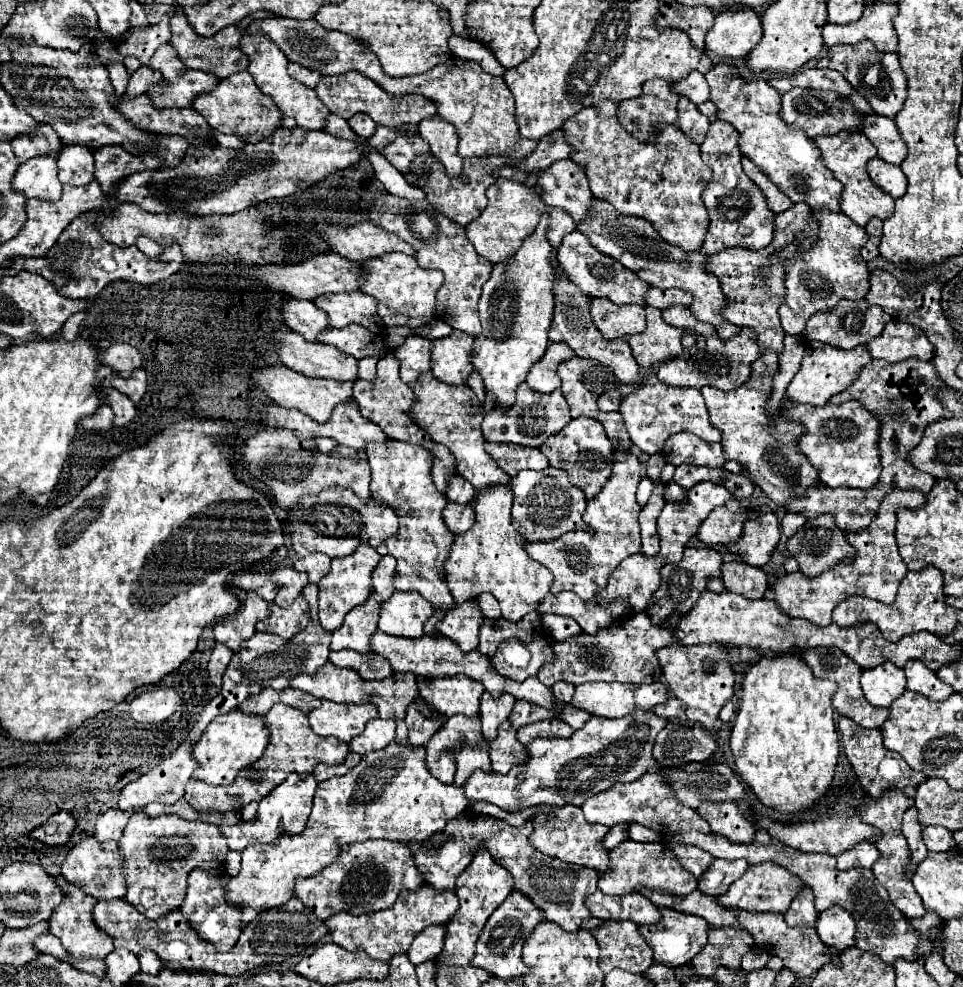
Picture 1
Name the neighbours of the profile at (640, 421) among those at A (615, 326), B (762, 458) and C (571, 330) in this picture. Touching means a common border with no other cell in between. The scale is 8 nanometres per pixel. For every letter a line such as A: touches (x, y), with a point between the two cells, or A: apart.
A: apart
B: touches (708, 416)
C: touches (638, 383)

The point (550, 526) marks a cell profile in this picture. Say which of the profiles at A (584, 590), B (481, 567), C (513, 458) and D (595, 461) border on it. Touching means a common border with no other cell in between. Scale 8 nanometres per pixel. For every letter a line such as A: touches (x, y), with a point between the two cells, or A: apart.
A: touches (570, 531)
B: touches (511, 518)
C: touches (530, 469)
D: touches (570, 480)

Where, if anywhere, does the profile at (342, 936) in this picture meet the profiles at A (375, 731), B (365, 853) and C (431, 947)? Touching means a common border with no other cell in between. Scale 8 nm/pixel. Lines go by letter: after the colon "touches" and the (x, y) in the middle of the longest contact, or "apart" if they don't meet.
A: apart
B: touches (375, 911)
C: touches (420, 932)

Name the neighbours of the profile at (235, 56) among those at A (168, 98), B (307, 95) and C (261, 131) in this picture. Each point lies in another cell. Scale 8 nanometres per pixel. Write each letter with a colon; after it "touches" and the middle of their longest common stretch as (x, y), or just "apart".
A: touches (187, 66)
B: touches (244, 52)
C: touches (232, 74)

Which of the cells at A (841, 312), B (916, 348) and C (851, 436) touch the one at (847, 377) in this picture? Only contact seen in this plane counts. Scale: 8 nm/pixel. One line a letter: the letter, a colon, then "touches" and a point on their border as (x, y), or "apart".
A: touches (835, 346)
B: touches (868, 351)
C: touches (806, 403)

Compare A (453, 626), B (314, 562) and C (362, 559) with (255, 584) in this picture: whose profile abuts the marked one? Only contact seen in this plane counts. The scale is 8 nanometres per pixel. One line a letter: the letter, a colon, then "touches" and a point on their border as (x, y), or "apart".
A: apart
B: apart
C: apart

